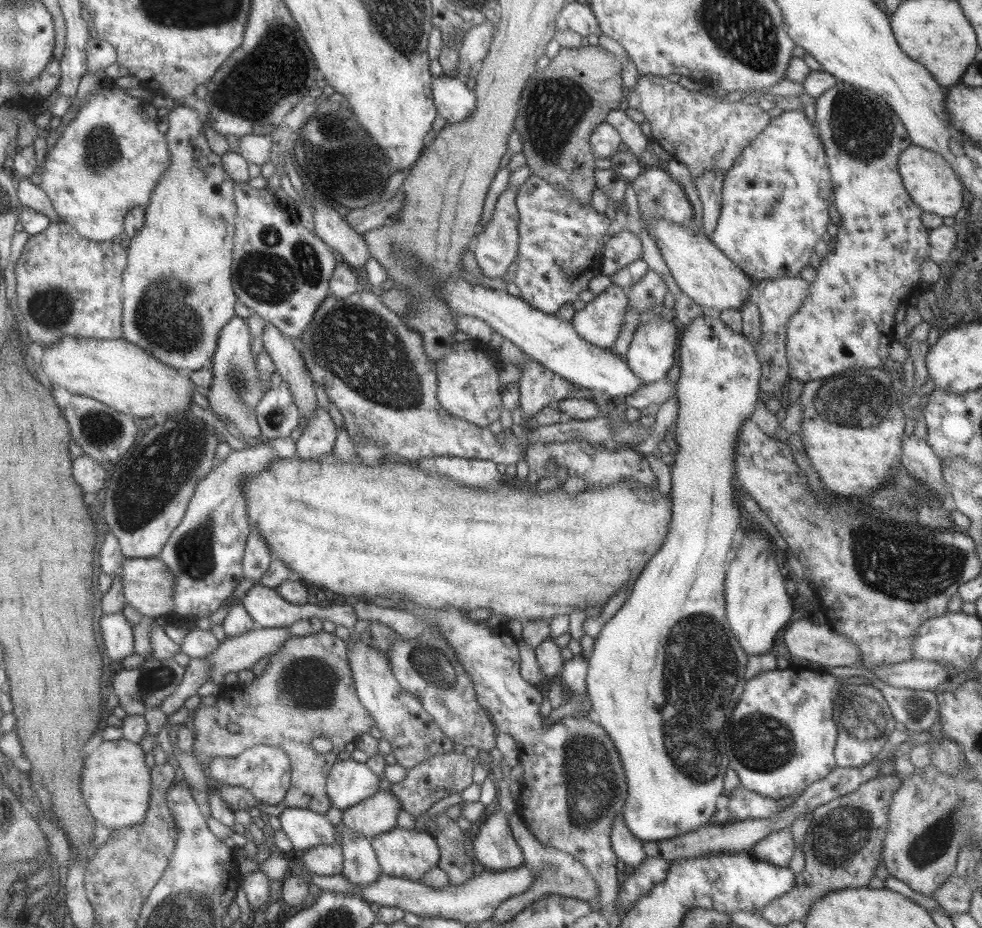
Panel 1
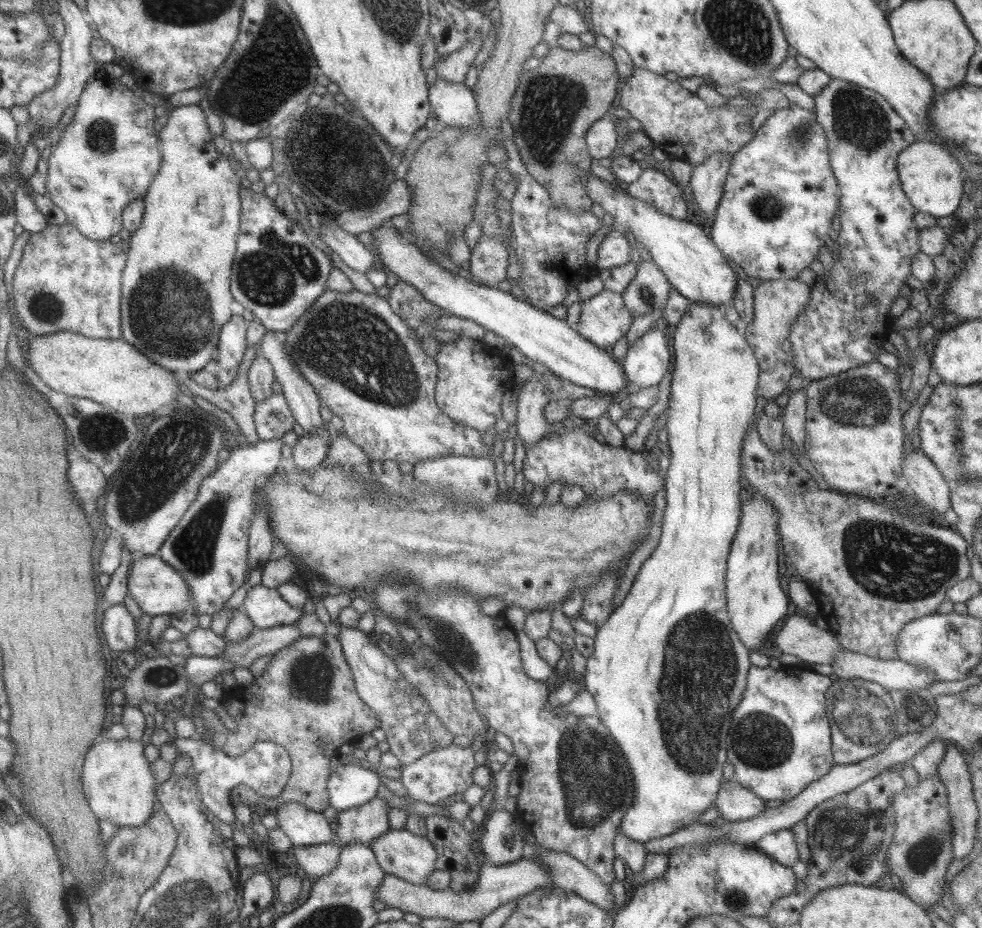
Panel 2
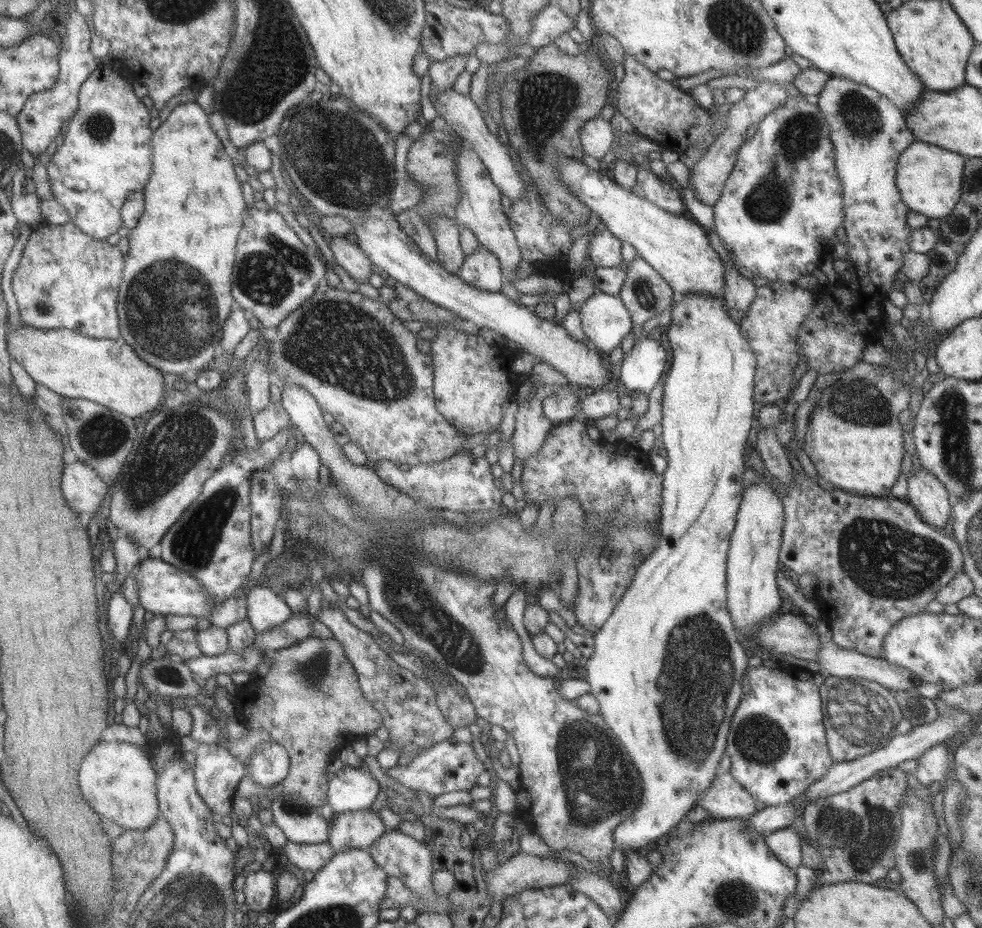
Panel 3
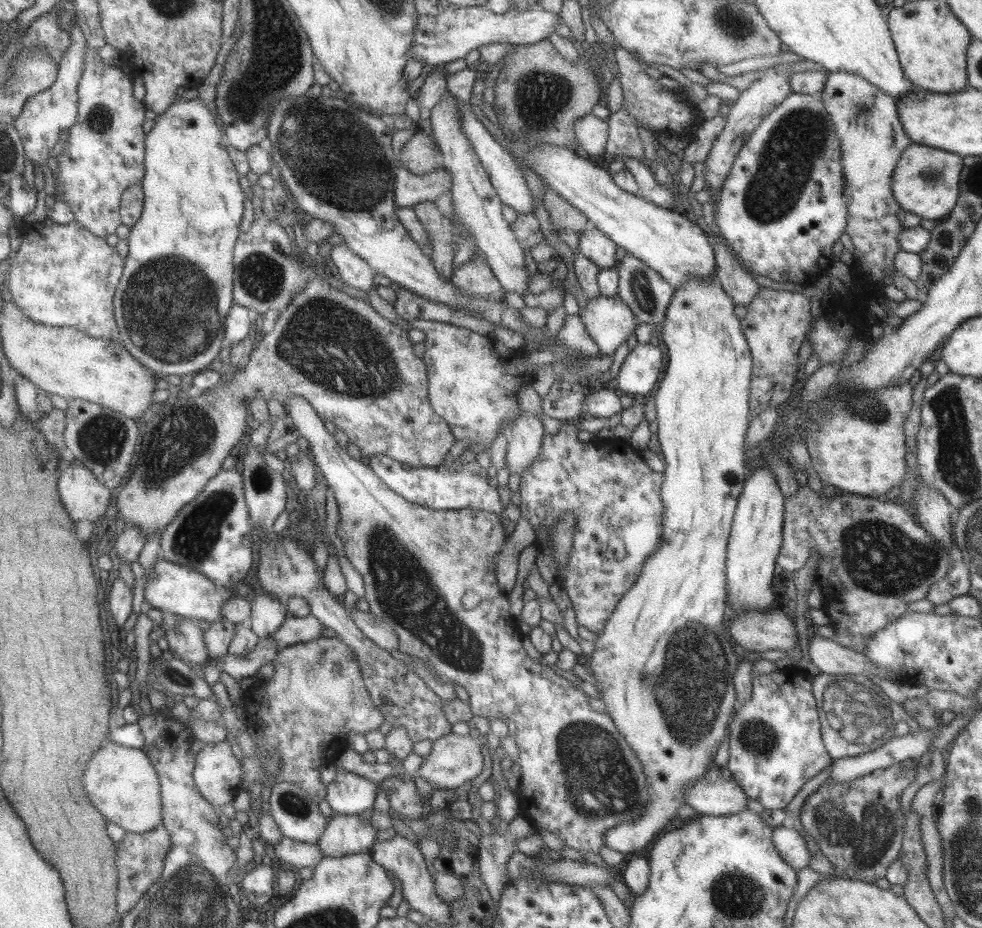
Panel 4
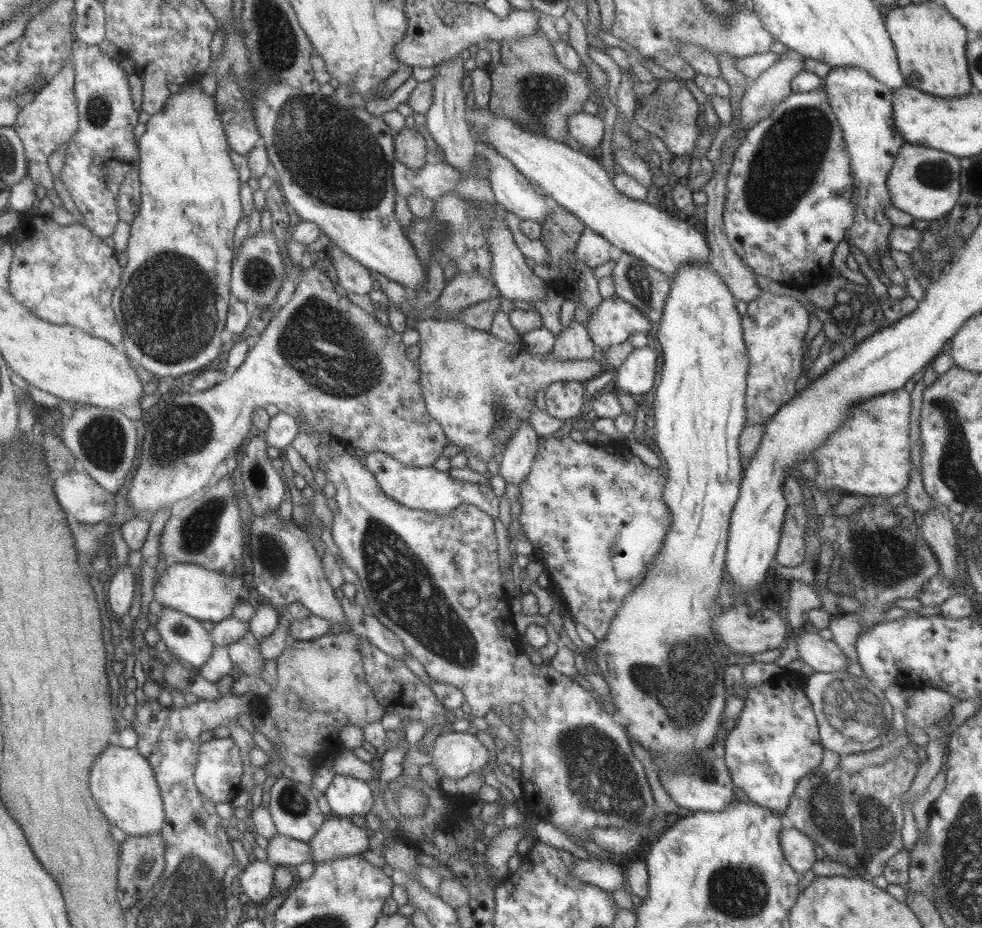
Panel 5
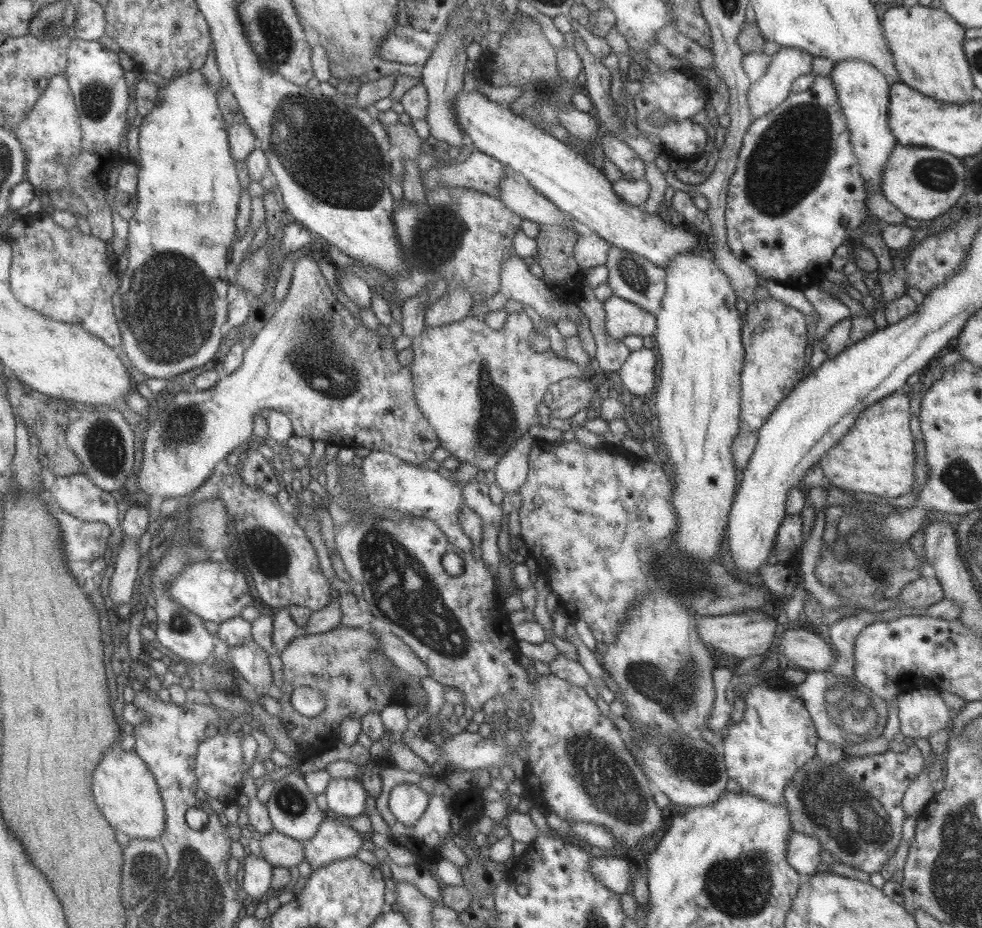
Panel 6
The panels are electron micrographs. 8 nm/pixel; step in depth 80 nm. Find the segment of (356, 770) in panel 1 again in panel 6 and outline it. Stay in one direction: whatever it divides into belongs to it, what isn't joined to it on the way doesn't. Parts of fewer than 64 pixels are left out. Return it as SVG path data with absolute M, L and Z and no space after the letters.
M333 778L324 790L329 810L344 817L356 817L363 814L365 789L361 783L351 778Z

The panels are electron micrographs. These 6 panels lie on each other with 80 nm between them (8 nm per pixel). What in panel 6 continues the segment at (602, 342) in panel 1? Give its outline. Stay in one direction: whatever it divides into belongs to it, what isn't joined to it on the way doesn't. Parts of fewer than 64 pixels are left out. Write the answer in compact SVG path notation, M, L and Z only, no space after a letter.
M611 295L602 301L605 326L609 336L620 340L623 336L651 336L656 333L656 318L640 306Z

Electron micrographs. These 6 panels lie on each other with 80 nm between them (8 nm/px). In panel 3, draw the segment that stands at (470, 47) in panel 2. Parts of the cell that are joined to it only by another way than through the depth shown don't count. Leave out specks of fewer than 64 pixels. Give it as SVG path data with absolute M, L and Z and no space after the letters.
M468 55L454 56L446 58L439 62L430 61L427 74L431 79L431 87L429 90L429 101L433 103L437 95L441 95L443 91L449 90L457 78L457 75L464 70L464 64Z

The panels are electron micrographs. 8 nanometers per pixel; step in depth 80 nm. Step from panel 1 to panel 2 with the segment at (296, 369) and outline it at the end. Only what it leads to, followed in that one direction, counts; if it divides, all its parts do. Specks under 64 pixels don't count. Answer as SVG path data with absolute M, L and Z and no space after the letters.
M267 330L267 335L263 335L259 342L259 354L271 364L274 380L281 385L281 393L293 415L293 420L305 433L322 432L326 424L319 415L319 397L312 386L289 363L282 342L274 339L270 331Z

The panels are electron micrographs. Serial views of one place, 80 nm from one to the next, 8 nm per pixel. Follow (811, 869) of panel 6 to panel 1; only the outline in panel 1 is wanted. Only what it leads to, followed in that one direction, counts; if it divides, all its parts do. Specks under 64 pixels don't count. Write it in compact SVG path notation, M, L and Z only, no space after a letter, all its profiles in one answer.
M787 828L767 834L749 850L749 854L775 866L788 867L795 848L790 829Z

